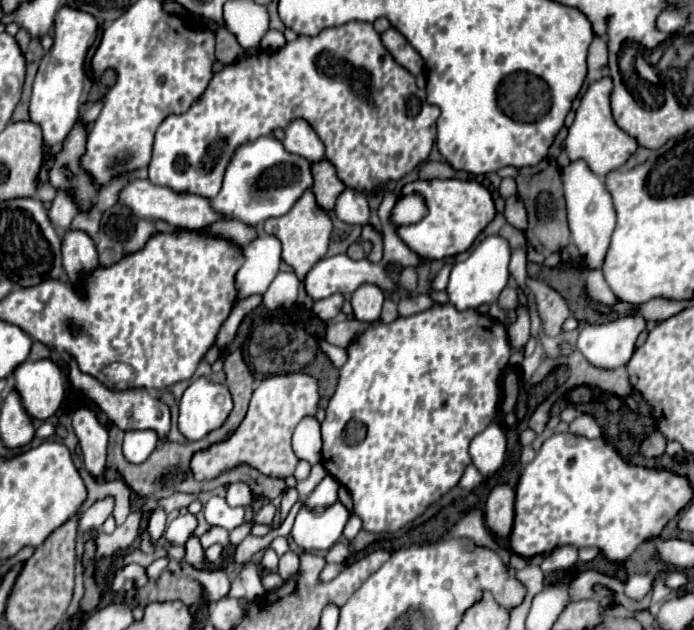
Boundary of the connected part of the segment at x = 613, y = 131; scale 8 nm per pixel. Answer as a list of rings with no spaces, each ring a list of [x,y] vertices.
[[[600,78],[586,90],[580,108],[576,110],[574,124],[568,128],[568,136],[564,142],[570,160],[586,160],[590,170],[596,172],[598,176],[606,176],[608,172],[620,168],[638,148],[636,140],[628,136],[624,130],[620,130],[612,118],[610,92],[612,92],[612,78]]]

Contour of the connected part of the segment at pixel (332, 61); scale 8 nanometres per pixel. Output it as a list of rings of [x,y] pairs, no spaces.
[[[348,22],[348,24],[340,26],[340,28],[326,28],[324,32],[320,32],[314,38],[310,38],[310,36],[298,36],[294,42],[286,42],[286,46],[280,48],[280,50],[276,50],[276,52],[260,50],[258,54],[244,56],[242,60],[238,60],[234,64],[228,64],[220,72],[216,72],[214,78],[210,80],[208,88],[204,90],[204,94],[192,102],[192,106],[188,108],[188,112],[184,112],[184,114],[170,114],[160,124],[160,128],[156,130],[156,140],[154,140],[156,152],[152,152],[148,174],[150,174],[150,182],[152,184],[168,186],[168,188],[172,188],[176,192],[192,192],[192,194],[200,194],[200,196],[206,196],[206,198],[214,198],[220,192],[220,188],[222,188],[222,178],[224,178],[224,172],[226,172],[226,168],[228,168],[234,152],[242,144],[254,142],[260,136],[270,136],[278,128],[284,130],[292,120],[302,118],[302,120],[306,120],[316,130],[318,138],[324,142],[324,146],[326,146],[326,160],[330,160],[336,166],[338,178],[348,188],[352,188],[356,192],[374,194],[374,192],[382,190],[390,180],[394,180],[394,182],[402,180],[420,162],[424,162],[428,158],[428,154],[430,154],[430,150],[434,146],[434,140],[436,140],[436,120],[438,120],[438,116],[440,116],[440,110],[436,106],[432,106],[432,104],[426,104],[426,90],[418,88],[414,76],[404,66],[396,64],[396,60],[392,60],[392,54],[384,48],[384,44],[380,40],[380,34],[372,28],[372,24],[368,24],[368,22]]]

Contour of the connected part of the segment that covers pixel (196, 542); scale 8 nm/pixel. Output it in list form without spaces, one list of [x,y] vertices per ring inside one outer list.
[[[190,534],[190,538],[186,540],[186,562],[196,566],[196,568],[204,568],[204,550],[200,544],[200,538],[196,534]]]

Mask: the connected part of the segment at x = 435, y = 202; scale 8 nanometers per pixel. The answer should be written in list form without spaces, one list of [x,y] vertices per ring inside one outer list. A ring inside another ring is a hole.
[[[416,180],[402,188],[400,194],[418,192],[426,200],[426,216],[410,226],[400,226],[398,236],[424,260],[444,260],[466,252],[484,228],[496,218],[496,206],[488,188],[470,180]]]

